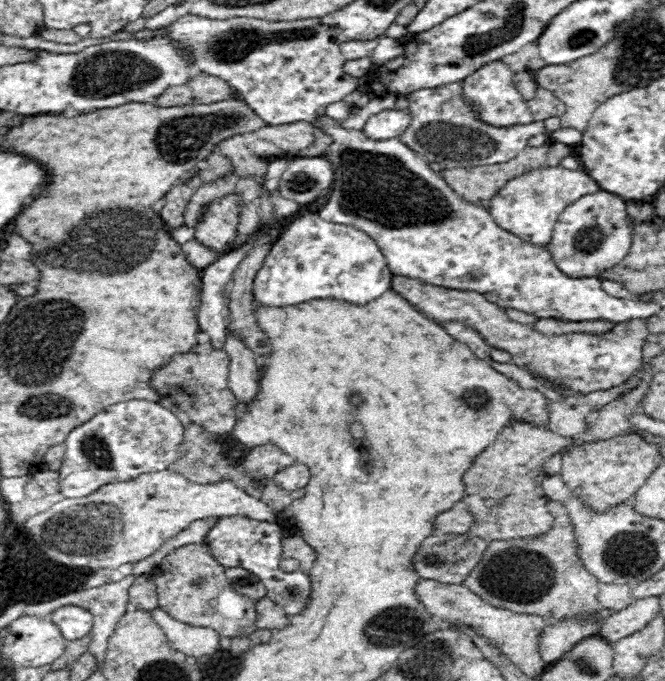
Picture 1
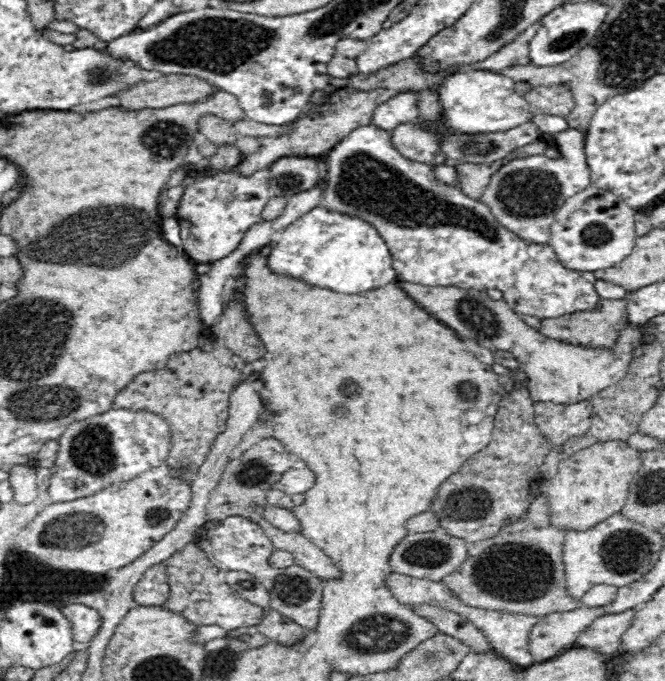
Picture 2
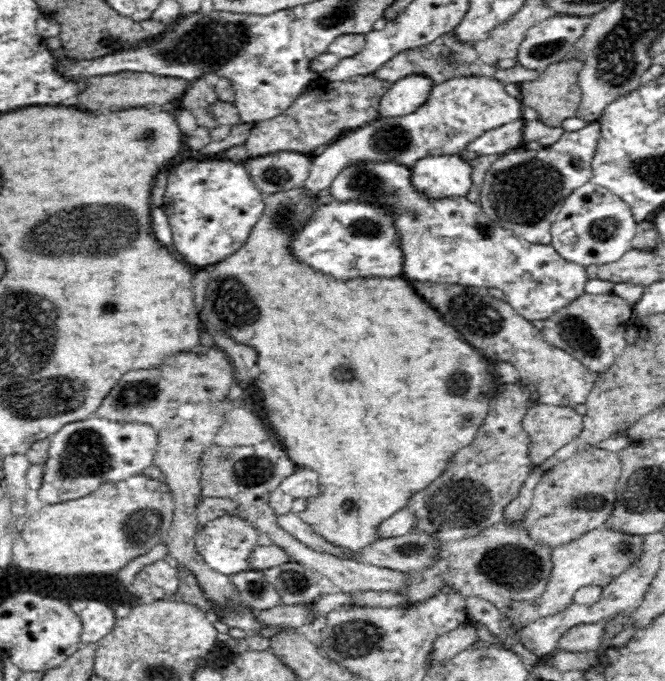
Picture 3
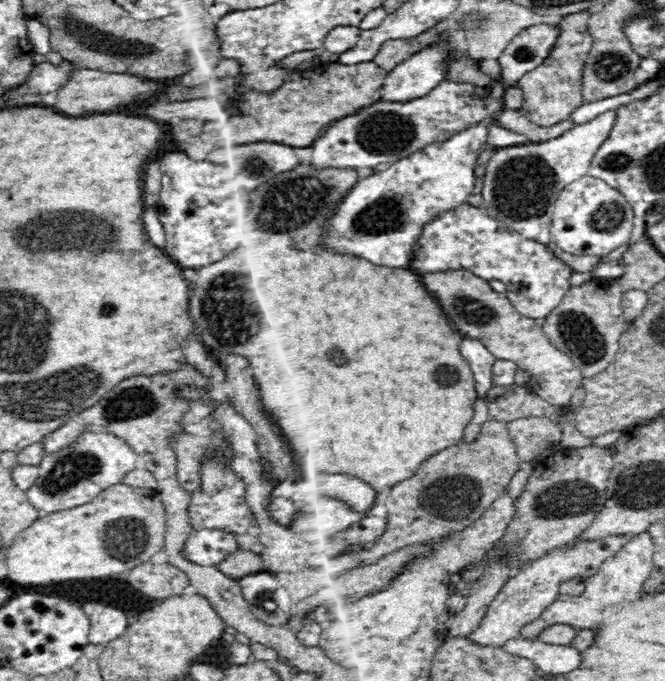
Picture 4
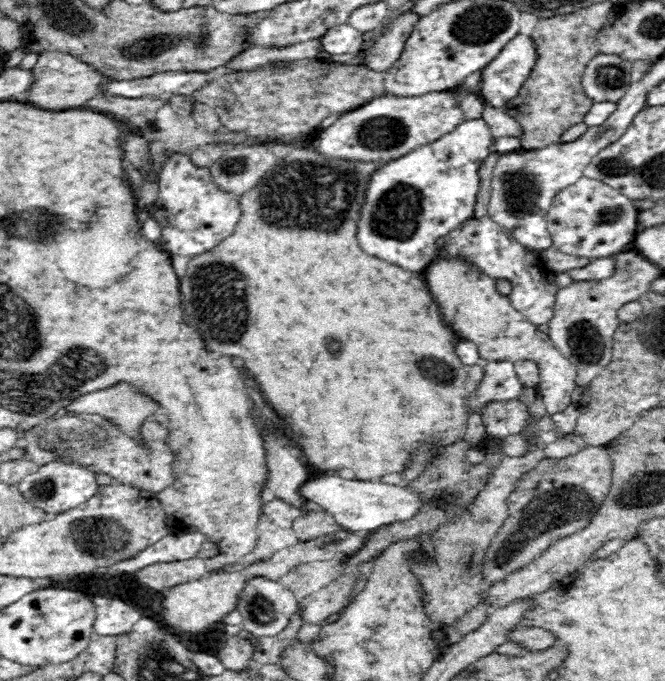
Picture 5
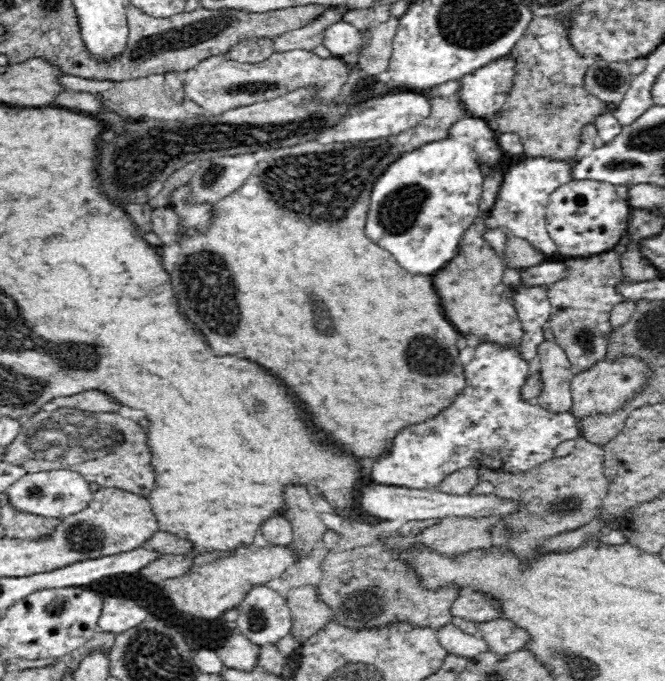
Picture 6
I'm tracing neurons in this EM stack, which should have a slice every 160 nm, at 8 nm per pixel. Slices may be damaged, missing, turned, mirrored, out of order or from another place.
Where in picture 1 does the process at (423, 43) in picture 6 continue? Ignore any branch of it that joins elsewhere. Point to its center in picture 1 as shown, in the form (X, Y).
(389, 125)

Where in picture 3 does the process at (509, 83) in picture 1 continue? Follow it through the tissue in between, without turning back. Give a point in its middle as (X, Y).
(459, 110)

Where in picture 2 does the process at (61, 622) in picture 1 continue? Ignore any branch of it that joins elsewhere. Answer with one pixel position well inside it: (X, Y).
(85, 622)

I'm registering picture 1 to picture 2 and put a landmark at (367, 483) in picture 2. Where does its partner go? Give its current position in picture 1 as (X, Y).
(367, 483)

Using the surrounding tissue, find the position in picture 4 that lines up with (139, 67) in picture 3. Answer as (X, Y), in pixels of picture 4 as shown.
(140, 71)

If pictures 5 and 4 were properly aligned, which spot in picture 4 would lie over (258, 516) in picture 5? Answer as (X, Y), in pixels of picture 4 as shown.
(259, 520)

